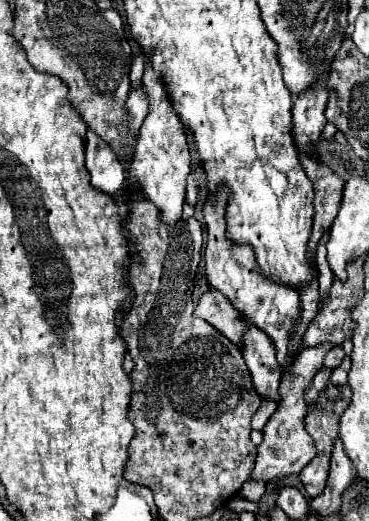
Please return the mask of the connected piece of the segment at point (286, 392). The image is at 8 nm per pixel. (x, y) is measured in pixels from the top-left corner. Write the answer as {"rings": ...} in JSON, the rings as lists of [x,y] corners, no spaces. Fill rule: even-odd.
{"rings":[[[335,345],[303,347],[299,357],[295,357],[295,365],[291,365],[291,369],[287,369],[287,373],[283,373],[281,385],[279,385],[281,403],[263,431],[263,443],[259,445],[257,463],[255,463],[255,469],[251,473],[253,479],[269,483],[269,481],[299,473],[315,457],[315,445],[311,441],[311,435],[305,431],[305,415],[307,415],[305,391],[311,387],[315,373],[323,367],[323,359],[333,347]]]}

